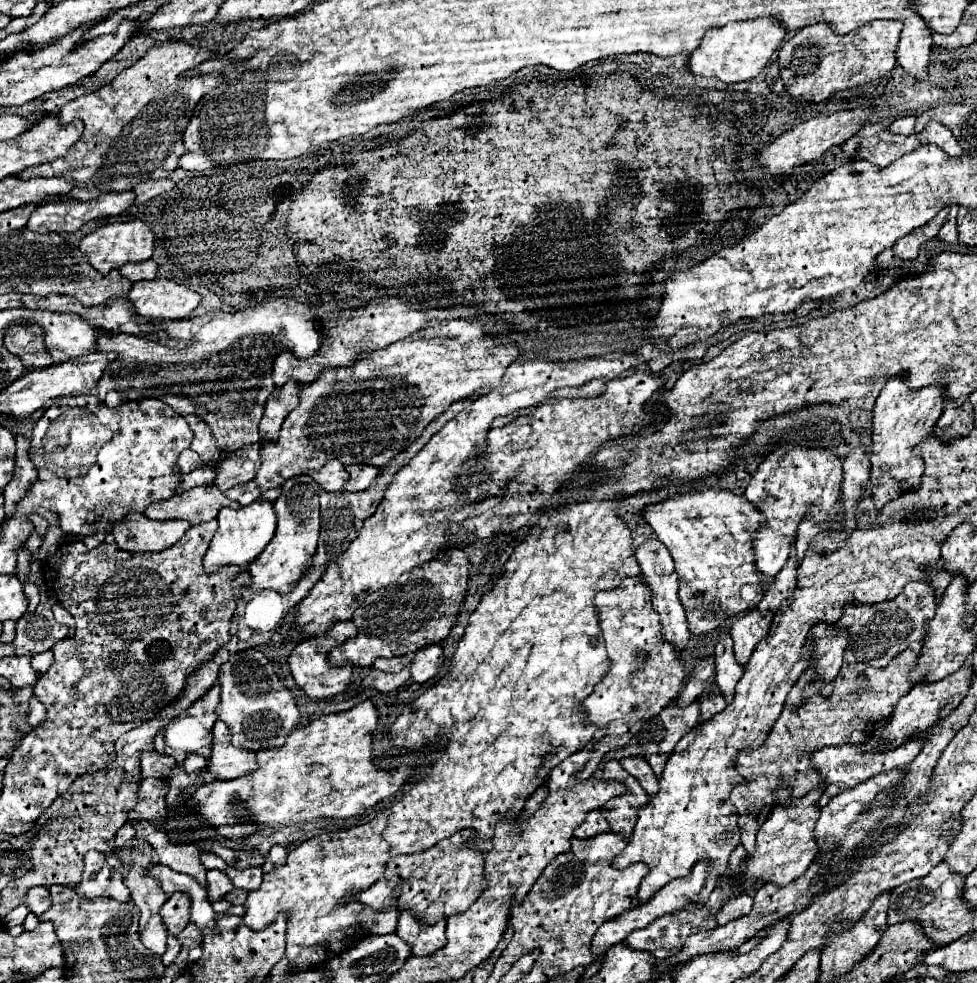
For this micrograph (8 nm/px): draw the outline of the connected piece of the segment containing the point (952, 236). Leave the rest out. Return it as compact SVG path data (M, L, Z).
M948 219L948 221L944 223L944 227L942 227L940 233L938 233L938 241L950 243L950 245L956 243L956 219Z

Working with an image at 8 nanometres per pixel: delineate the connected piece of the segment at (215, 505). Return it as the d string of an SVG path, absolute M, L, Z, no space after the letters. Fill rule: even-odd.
M200 485L184 493L172 495L172 499L154 501L144 509L148 519L166 521L166 519L188 519L190 525L200 525L206 521L216 519L222 507L238 507L236 503L228 501L224 493L214 485Z

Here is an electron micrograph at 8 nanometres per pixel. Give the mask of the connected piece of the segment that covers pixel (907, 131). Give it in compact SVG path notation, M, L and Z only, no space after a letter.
M906 115L906 117L896 119L890 125L890 131L892 133L900 133L900 135L912 135L914 133L914 123L916 123L916 117L914 115Z

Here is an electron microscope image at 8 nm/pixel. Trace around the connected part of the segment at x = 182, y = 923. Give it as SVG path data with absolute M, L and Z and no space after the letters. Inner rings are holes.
M174 893L168 903L164 903L160 915L170 935L178 935L190 923L190 905L192 899L188 893Z

